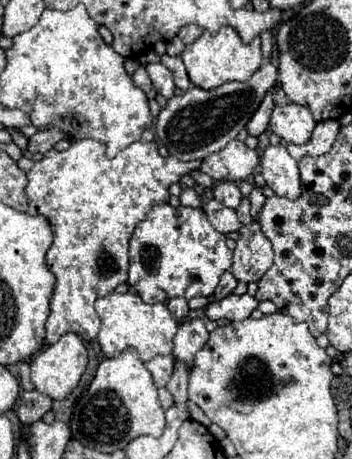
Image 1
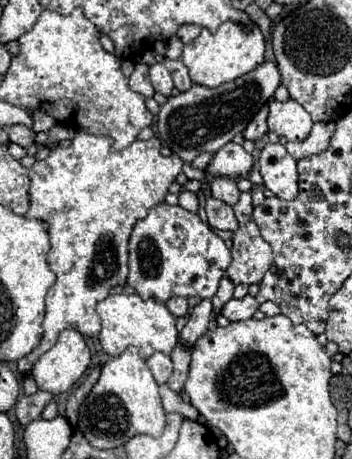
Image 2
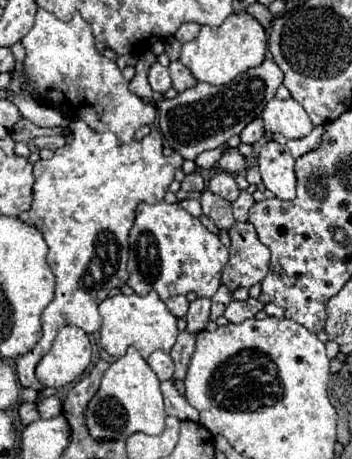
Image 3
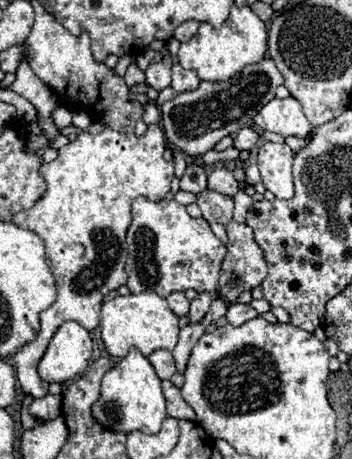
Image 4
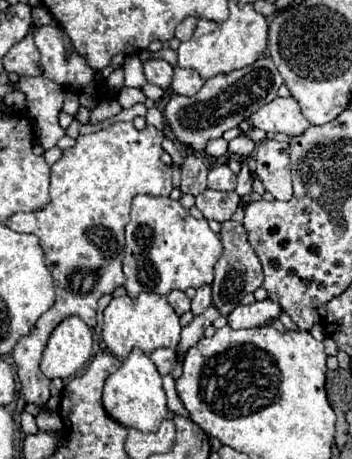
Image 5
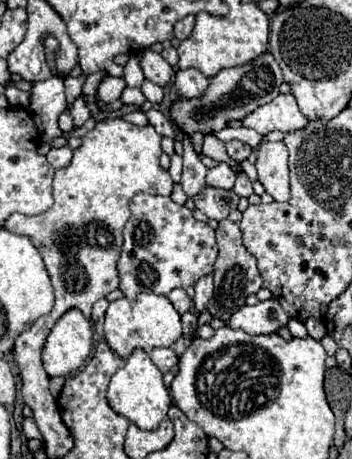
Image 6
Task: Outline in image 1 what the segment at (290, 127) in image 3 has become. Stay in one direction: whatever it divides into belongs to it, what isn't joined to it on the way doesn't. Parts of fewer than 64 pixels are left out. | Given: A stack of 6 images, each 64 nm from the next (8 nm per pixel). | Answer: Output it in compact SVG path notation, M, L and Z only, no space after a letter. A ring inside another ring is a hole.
M292 102L286 106L276 106L270 118L270 130L278 134L284 142L292 144L306 144L314 126L316 122L312 120L310 110Z

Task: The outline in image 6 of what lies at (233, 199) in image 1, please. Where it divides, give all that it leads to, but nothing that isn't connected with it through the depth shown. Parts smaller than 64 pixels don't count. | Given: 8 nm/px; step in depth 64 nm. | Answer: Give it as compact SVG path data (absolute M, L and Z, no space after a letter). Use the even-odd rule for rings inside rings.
M220 162L216 168L210 168L210 170L208 170L206 182L208 182L208 186L212 186L212 188L232 190L232 188L234 188L234 182L236 182L236 172L232 172L232 168L230 168L228 164Z

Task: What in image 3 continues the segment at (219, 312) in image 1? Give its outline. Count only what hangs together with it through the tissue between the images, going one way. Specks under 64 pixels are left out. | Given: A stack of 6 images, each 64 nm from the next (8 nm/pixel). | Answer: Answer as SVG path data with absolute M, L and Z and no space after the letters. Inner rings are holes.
M248 298L248 300L244 300L244 302L232 300L232 302L226 306L224 316L228 318L228 322L238 324L238 322L244 322L244 320L248 320L248 318L254 318L254 314L260 312L262 308L264 308L264 304L262 304L260 300L256 300L256 298Z

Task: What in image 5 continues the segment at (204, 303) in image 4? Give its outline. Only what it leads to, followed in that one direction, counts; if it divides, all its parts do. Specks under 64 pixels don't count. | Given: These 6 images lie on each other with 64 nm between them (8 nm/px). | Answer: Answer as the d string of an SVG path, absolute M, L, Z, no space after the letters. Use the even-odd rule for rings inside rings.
M204 286L204 288L198 288L196 290L196 296L192 298L192 314L194 316L198 316L198 314L202 314L208 306L212 304L212 288L210 286Z

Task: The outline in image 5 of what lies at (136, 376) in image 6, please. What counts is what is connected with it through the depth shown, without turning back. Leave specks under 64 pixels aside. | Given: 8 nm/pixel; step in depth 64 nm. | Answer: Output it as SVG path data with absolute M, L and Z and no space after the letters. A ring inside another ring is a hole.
M134 348L130 356L122 362L122 366L106 378L102 406L112 420L126 428L136 428L140 432L156 432L160 422L168 416L162 376L158 374L154 362L144 352L140 352L140 348Z

